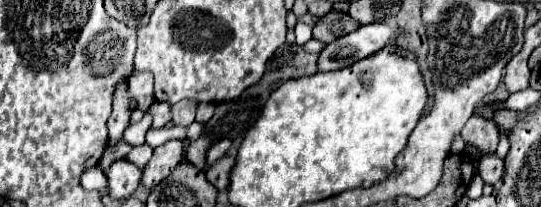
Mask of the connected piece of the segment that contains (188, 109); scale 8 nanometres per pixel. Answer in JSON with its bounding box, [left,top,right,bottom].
[172,101,196,125]

